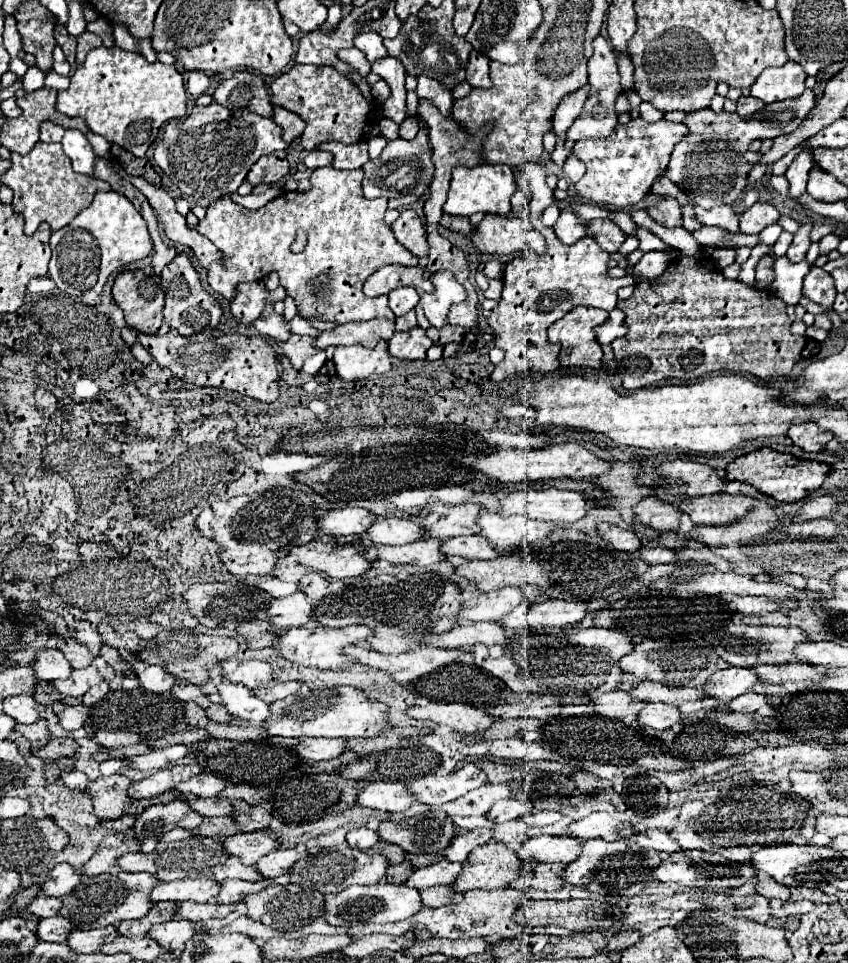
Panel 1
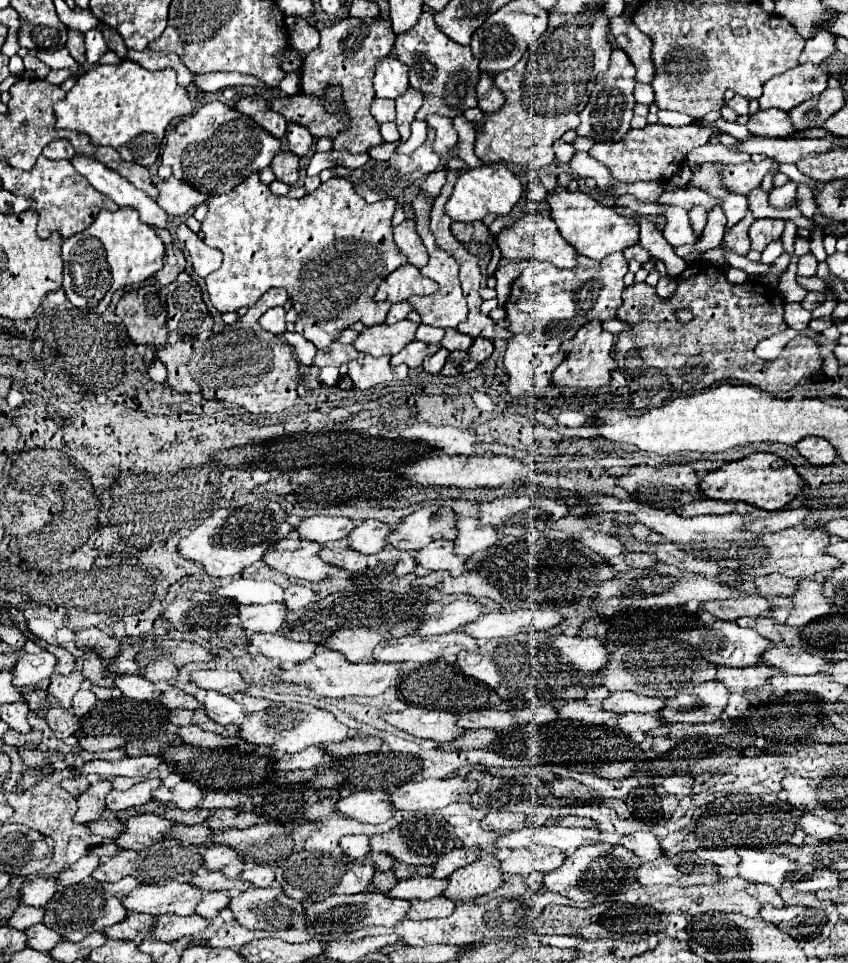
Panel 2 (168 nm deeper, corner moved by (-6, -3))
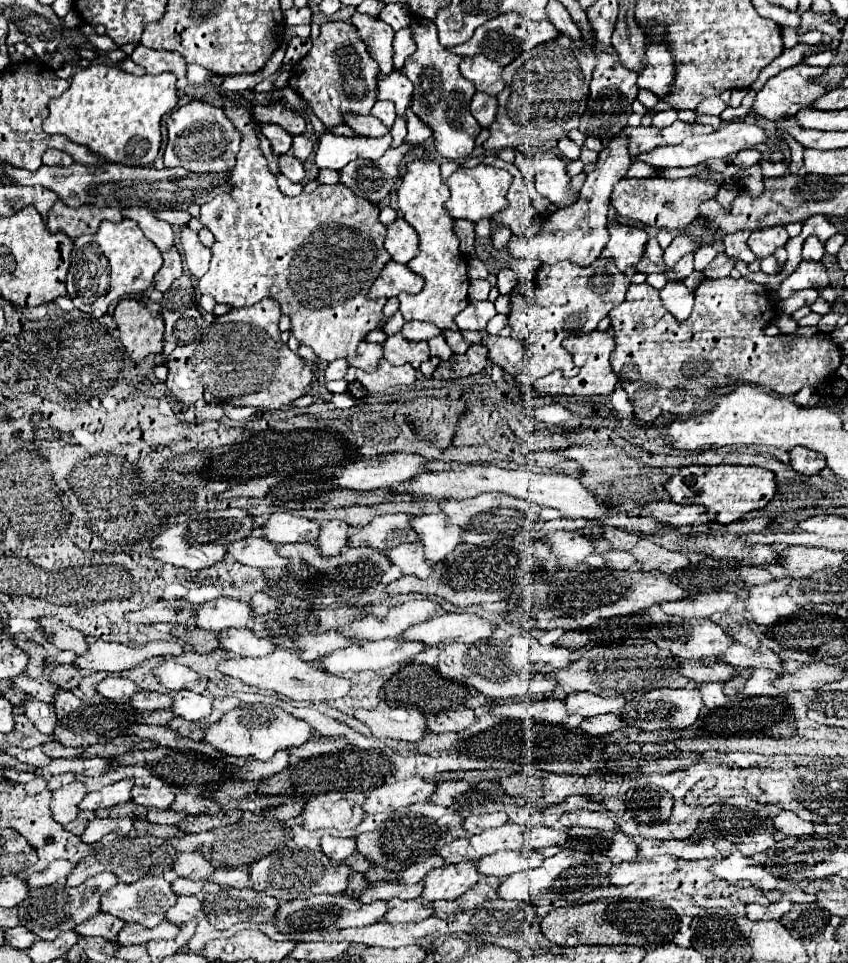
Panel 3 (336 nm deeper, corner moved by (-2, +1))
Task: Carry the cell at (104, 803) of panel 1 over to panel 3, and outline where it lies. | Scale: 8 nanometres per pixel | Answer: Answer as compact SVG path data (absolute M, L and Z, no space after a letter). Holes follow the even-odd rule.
M73 781L69 785L63 785L59 789L53 791L53 801L51 801L51 817L55 821L59 821L61 825L73 821L79 813L77 805L83 801L85 797L85 785L81 781Z

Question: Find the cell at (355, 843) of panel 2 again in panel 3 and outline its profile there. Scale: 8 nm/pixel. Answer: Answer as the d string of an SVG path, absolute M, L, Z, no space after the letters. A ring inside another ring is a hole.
M325 835L325 837L321 837L321 851L329 859L341 861L341 859L345 859L345 857L355 853L355 841L353 839L341 839L341 837Z

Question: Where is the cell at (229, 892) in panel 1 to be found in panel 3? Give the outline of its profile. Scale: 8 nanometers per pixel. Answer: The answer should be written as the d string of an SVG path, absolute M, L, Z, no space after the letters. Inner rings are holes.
M177 897L177 903L173 905L173 909L169 909L169 913L165 913L165 919L175 925L181 925L191 921L199 911L201 911L199 897Z

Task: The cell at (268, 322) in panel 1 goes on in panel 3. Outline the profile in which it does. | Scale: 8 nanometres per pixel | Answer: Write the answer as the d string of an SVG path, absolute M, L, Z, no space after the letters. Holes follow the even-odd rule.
M346 359L335 360L334 365L329 365L329 367L325 369L326 381L335 381L344 378L348 368L349 364Z

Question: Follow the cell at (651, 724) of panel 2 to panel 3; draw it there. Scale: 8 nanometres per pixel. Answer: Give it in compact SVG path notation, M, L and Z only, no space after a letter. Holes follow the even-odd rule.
M597 715L597 717L585 719L583 725L581 725L581 731L595 735L595 737L601 737L601 735L613 733L621 727L623 727L623 721L617 715Z

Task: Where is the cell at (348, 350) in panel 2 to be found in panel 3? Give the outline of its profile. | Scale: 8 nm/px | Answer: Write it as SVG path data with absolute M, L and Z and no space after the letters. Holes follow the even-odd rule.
M363 343L359 349L357 349L357 355L353 355L349 359L349 363L357 369L363 369L363 371L375 371L379 361L383 359L383 345L377 345L377 343Z

